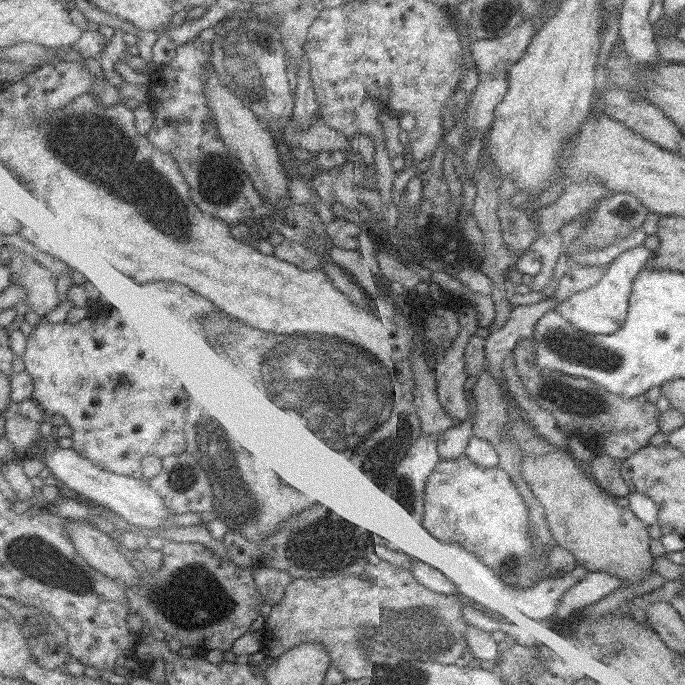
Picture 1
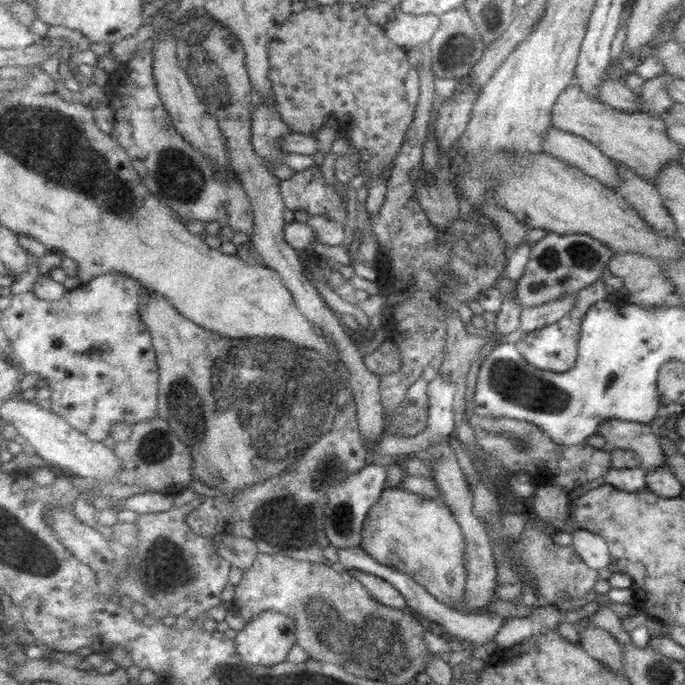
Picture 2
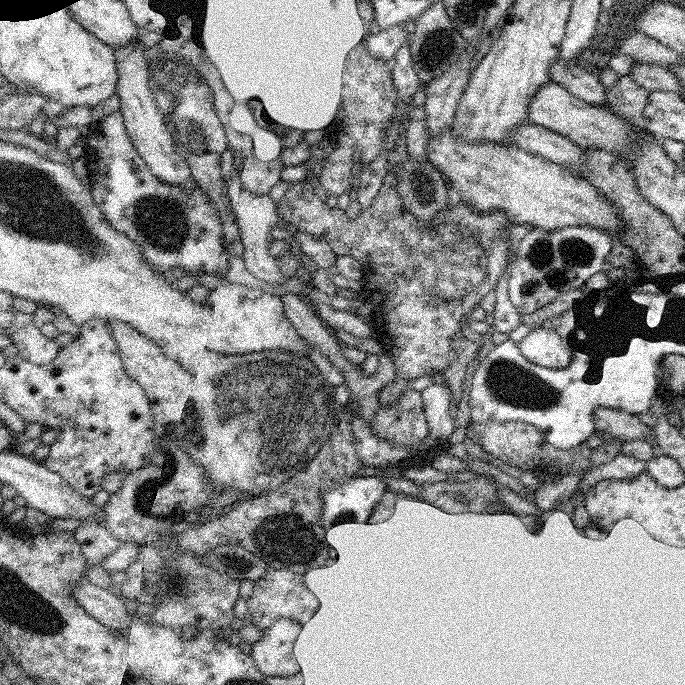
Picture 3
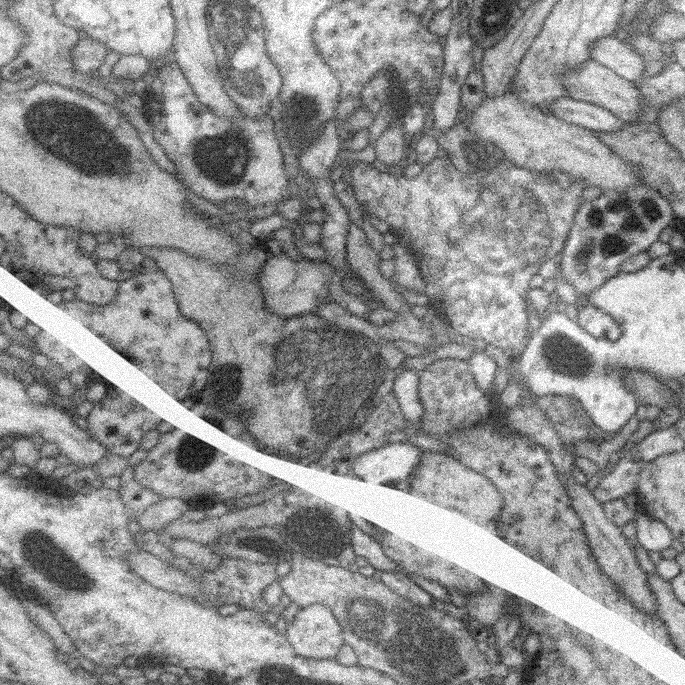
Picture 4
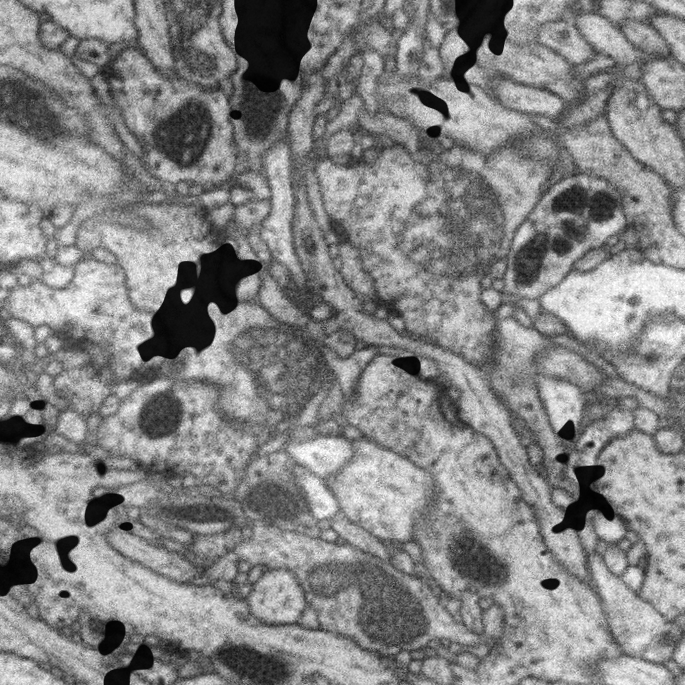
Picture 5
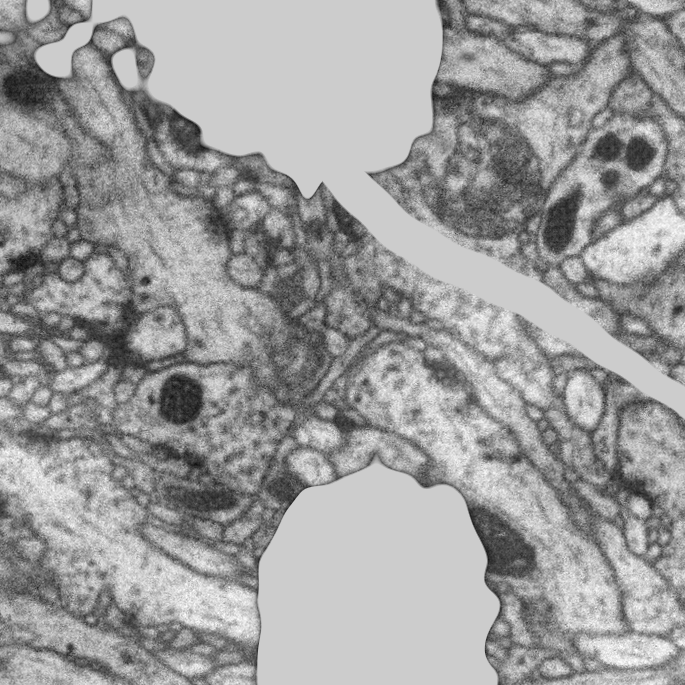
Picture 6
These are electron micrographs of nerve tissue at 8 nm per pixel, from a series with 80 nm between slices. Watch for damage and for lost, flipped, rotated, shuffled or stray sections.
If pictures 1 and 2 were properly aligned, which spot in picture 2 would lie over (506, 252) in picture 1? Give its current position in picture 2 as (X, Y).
(461, 286)

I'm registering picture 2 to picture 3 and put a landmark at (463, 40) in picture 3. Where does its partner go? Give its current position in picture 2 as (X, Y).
(484, 38)

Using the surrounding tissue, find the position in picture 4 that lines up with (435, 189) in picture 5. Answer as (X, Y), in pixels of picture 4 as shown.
(484, 194)

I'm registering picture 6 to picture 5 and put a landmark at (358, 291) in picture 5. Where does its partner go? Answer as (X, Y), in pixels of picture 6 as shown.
(368, 278)

